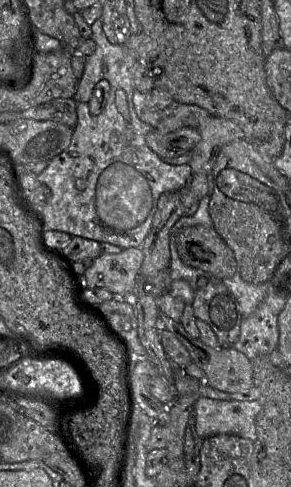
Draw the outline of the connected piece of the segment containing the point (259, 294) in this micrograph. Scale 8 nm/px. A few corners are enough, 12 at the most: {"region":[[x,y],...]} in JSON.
{"region":[[238,270],[222,281],[236,298],[242,318],[254,312],[271,289],[270,280],[248,283]]}

